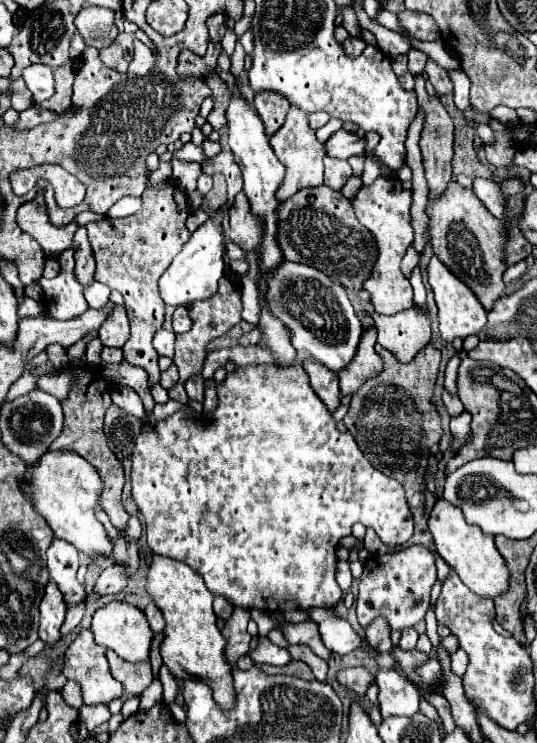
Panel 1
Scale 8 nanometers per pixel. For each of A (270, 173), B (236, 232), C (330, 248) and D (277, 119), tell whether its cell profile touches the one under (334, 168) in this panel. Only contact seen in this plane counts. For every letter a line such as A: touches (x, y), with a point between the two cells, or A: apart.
A: apart
B: apart
C: touches (331, 188)
D: apart

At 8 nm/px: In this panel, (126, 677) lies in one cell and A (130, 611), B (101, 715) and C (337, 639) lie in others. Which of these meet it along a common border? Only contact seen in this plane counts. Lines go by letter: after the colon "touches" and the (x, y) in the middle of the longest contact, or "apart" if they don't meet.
A: touches (124, 658)
B: apart
C: apart

